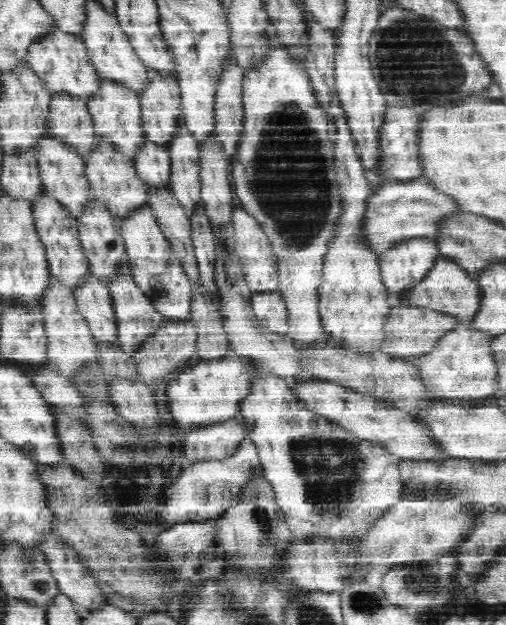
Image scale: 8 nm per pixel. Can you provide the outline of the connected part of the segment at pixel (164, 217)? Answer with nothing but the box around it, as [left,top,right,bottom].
[148,191,202,290]

